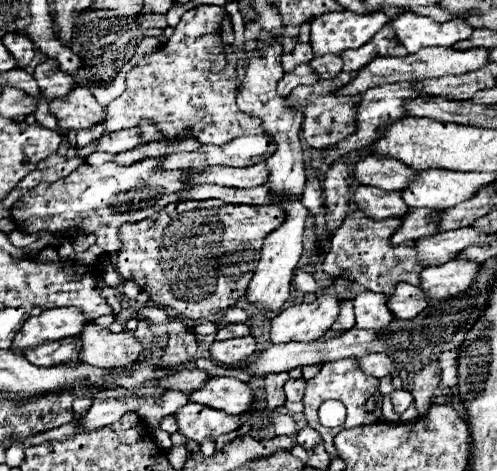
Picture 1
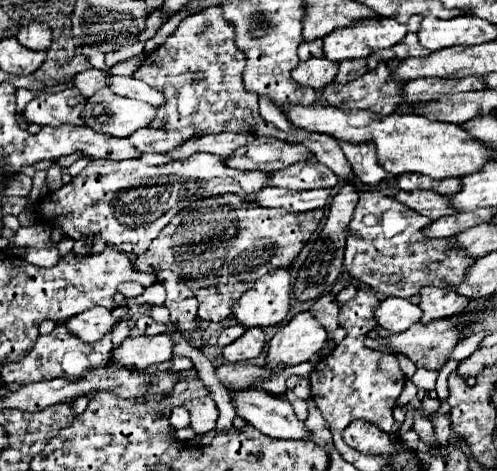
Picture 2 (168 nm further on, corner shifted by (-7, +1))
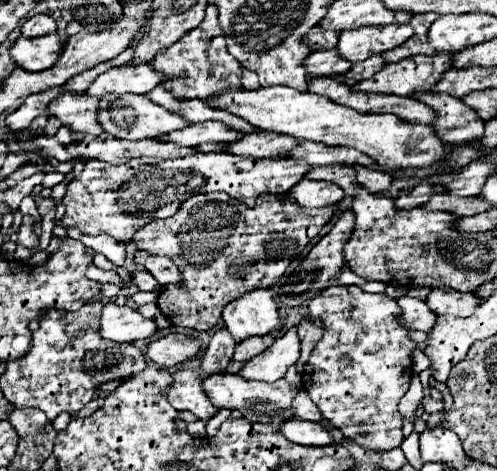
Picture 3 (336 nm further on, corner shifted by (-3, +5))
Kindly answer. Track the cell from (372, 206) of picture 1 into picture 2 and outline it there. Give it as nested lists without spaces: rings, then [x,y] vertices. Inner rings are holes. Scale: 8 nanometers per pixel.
[[[399,191],[395,199],[429,219],[439,219],[443,215],[455,213],[455,209],[447,205],[447,199],[435,191]]]

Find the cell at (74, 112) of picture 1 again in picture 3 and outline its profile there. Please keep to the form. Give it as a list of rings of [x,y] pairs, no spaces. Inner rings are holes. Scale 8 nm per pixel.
[[[127,93],[123,97],[117,95],[105,95],[99,103],[99,123],[101,127],[109,133],[115,135],[117,139],[129,139],[129,141],[141,141],[141,139],[157,139],[161,135],[167,135],[171,131],[183,129],[189,125],[187,119],[181,119],[181,115],[175,115],[167,111],[165,107],[153,103],[151,99],[143,95],[133,95]]]

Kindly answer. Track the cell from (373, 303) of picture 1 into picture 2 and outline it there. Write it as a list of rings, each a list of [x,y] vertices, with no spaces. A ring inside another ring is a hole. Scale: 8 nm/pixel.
[[[387,297],[375,309],[377,325],[391,331],[391,333],[405,331],[407,327],[411,327],[419,319],[421,319],[421,309],[401,297]]]

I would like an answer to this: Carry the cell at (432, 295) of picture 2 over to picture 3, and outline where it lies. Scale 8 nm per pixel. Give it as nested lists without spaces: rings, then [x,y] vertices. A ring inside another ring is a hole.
[[[439,287],[433,289],[427,297],[429,307],[441,317],[441,315],[457,315],[457,317],[467,317],[475,311],[479,297],[475,293],[459,293],[455,289]]]

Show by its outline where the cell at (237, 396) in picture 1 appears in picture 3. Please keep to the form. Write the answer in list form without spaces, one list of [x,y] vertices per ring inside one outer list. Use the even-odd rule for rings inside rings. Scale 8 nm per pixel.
[[[291,419],[281,425],[281,433],[289,441],[299,443],[299,445],[307,445],[307,447],[325,447],[325,445],[335,443],[333,435],[321,423],[311,423],[311,421]]]

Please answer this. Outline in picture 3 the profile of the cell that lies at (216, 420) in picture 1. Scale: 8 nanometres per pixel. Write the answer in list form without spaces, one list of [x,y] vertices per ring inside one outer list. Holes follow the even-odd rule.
[[[191,369],[175,371],[167,401],[177,411],[191,411],[201,421],[209,421],[217,413],[217,409],[207,399],[207,395],[201,387],[201,381],[203,381],[203,377]]]

